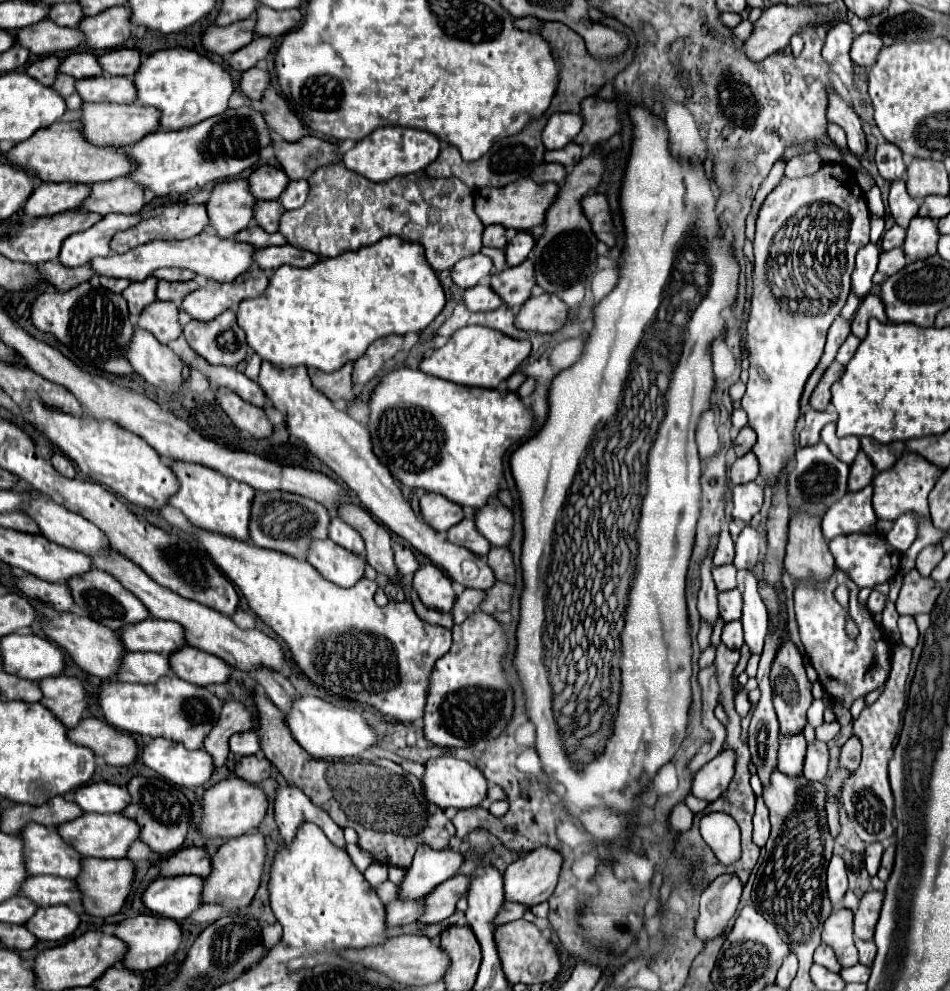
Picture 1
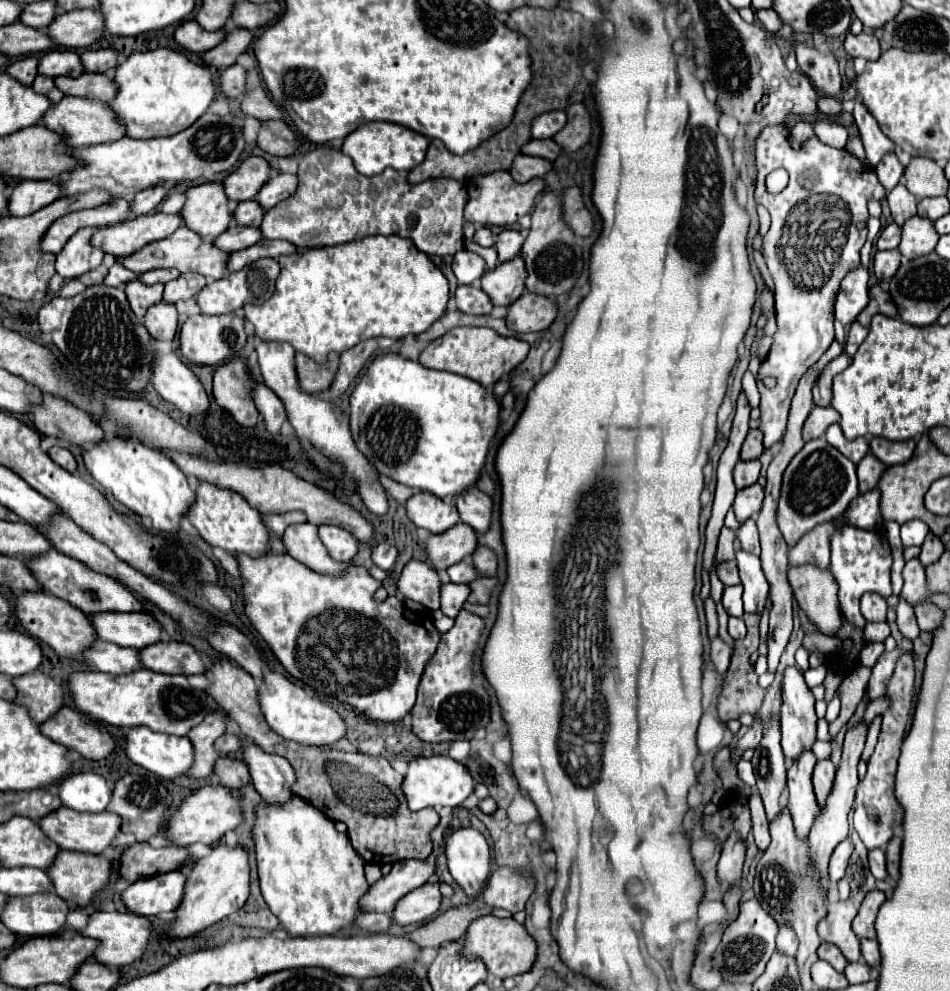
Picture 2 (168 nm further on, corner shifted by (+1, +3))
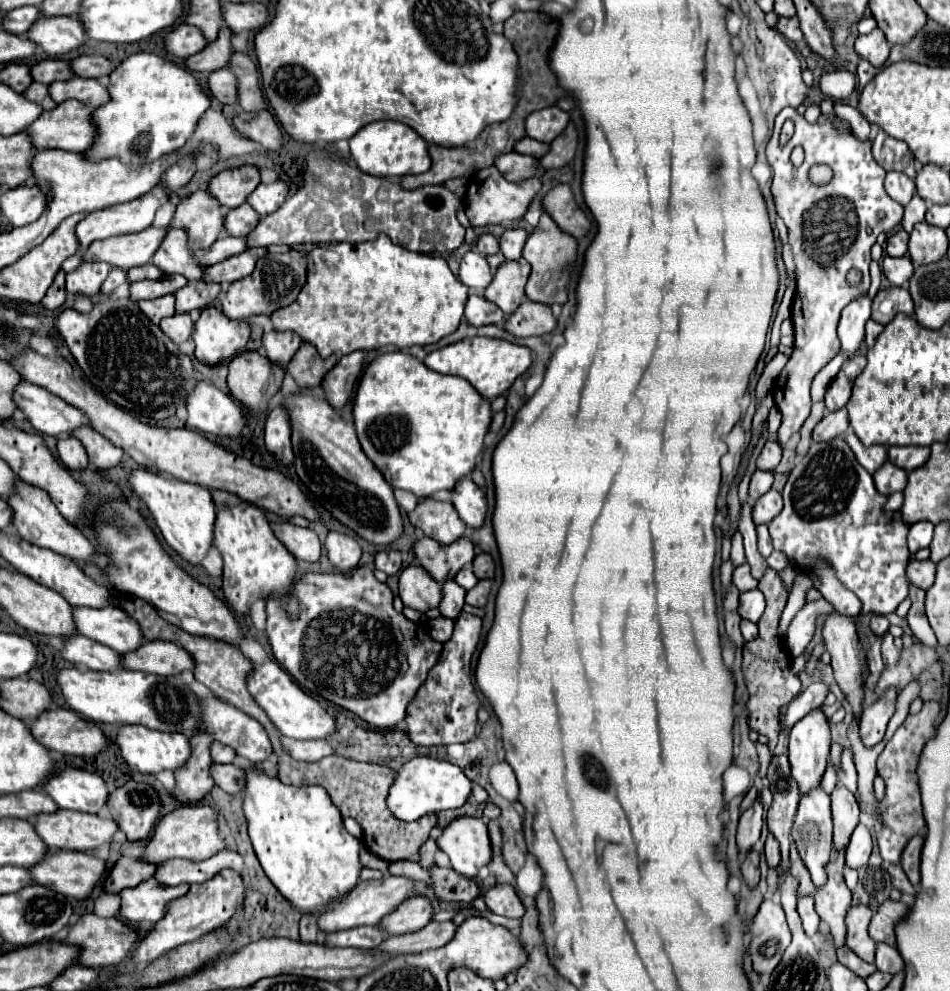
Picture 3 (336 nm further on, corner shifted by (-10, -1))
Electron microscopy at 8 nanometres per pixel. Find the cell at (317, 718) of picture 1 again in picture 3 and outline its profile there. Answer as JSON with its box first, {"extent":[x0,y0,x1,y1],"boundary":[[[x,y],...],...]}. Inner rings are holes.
{"extent":[247,659,335,739],"boundary":[[[273,659],[255,667],[247,679],[247,689],[257,705],[267,713],[271,723],[279,729],[281,735],[291,739],[325,739],[335,731],[335,719],[311,697],[307,695],[289,673],[277,665]]]}

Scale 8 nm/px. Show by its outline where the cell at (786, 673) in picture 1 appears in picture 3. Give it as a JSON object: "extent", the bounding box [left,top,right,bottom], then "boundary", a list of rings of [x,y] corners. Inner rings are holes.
{"extent":[789,709,831,795],"boundary":[[[815,709],[809,715],[805,715],[801,721],[797,721],[791,727],[789,735],[789,763],[791,763],[791,777],[799,785],[799,795],[807,795],[815,787],[819,787],[821,777],[827,767],[827,757],[829,757],[829,745],[831,745],[831,735],[829,735],[829,723],[827,717]]]}

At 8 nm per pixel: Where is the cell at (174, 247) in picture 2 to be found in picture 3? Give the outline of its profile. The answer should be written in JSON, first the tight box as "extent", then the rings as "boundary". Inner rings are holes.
{"extent":[153,229,203,281],"boundary":[[[167,229],[167,235],[153,255],[153,265],[157,265],[165,275],[185,275],[189,281],[201,279],[203,269],[187,247],[187,235],[181,229]]]}

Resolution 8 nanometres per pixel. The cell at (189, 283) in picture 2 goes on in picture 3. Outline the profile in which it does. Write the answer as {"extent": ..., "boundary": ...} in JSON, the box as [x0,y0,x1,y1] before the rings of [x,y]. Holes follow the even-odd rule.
{"extent":[175,281,219,313],"boundary":[[[189,281],[183,289],[175,293],[175,311],[177,313],[189,313],[193,309],[205,309],[209,307],[217,295],[219,295],[217,283],[205,283],[205,281]]]}

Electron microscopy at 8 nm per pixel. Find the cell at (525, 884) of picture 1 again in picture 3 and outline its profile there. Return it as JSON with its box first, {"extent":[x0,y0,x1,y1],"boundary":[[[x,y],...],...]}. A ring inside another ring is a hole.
{"extent":[483,885,525,919],"boundary":[[[495,885],[483,893],[483,899],[485,899],[487,909],[497,915],[521,919],[525,913],[521,899],[517,897],[517,893],[511,885]]]}

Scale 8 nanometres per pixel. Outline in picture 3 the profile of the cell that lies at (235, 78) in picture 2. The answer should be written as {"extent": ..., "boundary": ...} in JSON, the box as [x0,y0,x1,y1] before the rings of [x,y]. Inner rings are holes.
{"extent":[207,67,237,105],"boundary":[[[223,67],[219,71],[211,71],[209,79],[207,79],[207,87],[209,87],[211,95],[223,105],[231,105],[237,101],[237,81],[233,79],[233,75],[227,67]]]}

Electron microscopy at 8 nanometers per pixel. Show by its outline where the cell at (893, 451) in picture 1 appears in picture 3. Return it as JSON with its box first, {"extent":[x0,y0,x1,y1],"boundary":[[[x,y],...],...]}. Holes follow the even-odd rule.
{"extent":[887,447,931,471],"boundary":[[[889,447],[887,453],[891,463],[895,463],[905,471],[913,471],[929,459],[931,449],[929,447]]]}

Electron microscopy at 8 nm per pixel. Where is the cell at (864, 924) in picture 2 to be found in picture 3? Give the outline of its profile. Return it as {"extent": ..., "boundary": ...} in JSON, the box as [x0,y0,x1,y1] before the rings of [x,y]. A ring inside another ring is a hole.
{"extent":[869,899,909,945],"boundary":[[[887,899],[871,919],[871,925],[869,925],[871,939],[875,943],[895,945],[895,925],[901,919],[905,919],[907,913],[909,913],[909,907],[905,903]]]}

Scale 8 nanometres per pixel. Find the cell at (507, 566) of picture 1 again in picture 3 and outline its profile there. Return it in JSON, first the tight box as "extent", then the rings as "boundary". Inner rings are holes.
{"extent":[473,553,495,579],"boundary":[[[477,553],[473,559],[473,573],[477,579],[489,579],[495,575],[495,563],[489,553]]]}

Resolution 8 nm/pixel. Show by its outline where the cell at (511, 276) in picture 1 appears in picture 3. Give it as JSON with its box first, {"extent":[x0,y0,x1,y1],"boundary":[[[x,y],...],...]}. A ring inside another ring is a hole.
{"extent":[485,261,529,315],"boundary":[[[505,261],[497,267],[491,285],[485,289],[485,299],[495,303],[505,315],[511,315],[525,297],[529,265],[523,261]]]}

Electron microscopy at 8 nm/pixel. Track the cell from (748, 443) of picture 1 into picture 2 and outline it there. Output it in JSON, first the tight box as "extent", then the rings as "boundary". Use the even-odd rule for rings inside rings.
{"extent":[740,429,764,461],"boundary":[[[750,429],[748,435],[746,435],[746,439],[744,439],[740,459],[742,459],[742,461],[758,459],[762,451],[764,451],[764,447],[762,447],[762,433],[760,433],[758,429]]]}

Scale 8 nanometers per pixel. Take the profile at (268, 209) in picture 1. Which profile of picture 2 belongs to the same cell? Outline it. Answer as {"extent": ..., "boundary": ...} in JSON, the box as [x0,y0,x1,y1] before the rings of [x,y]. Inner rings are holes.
{"extent":[234,201,264,227],"boundary":[[[242,201],[234,209],[234,221],[238,225],[248,225],[248,227],[258,227],[264,219],[264,209],[258,201]]]}

